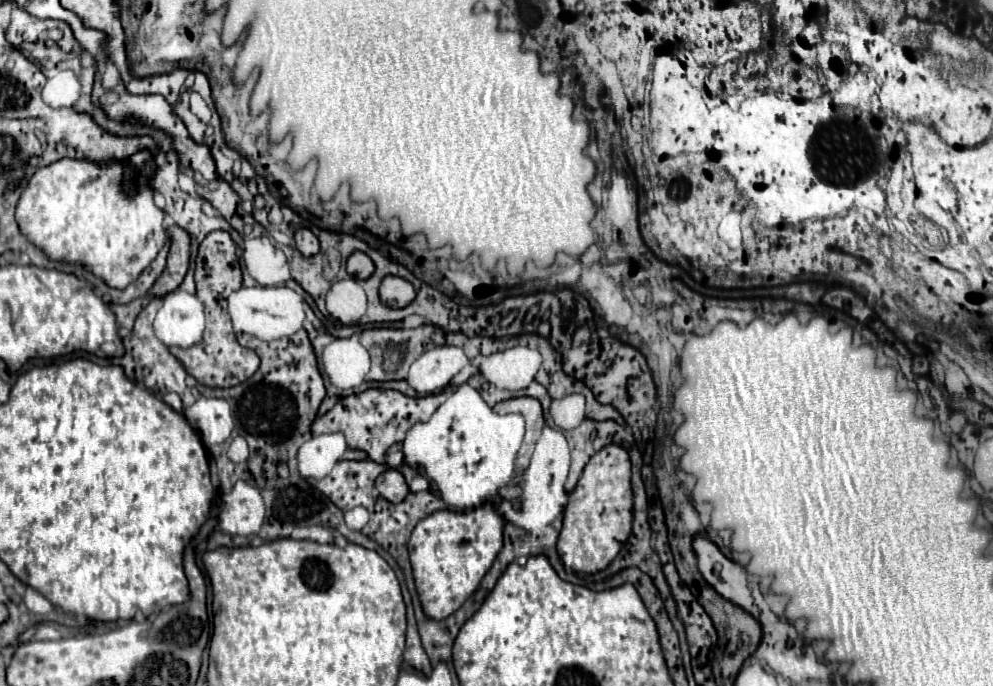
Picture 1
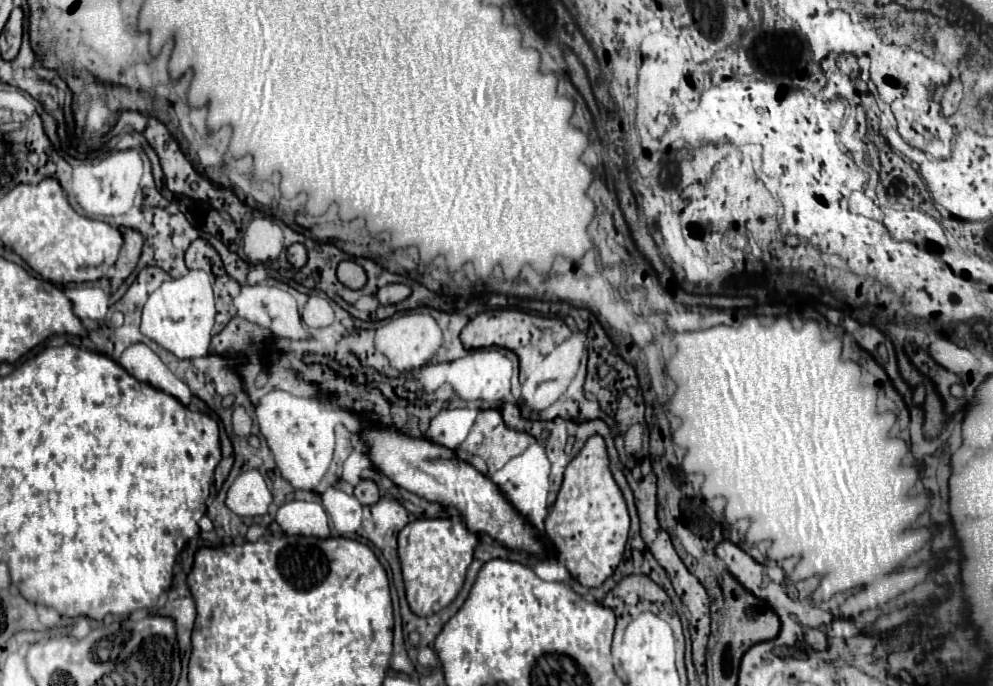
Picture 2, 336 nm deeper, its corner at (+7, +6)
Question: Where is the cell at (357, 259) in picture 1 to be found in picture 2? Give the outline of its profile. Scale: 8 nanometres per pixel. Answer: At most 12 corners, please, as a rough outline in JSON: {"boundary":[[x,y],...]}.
{"boundary":[[342,260],[338,280],[358,290],[366,272],[352,260]]}

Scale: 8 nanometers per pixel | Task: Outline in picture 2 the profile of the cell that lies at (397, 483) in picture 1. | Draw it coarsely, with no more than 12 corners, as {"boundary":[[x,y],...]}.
{"boundary":[[360,480],[354,496],[362,504],[380,498],[374,480]]}

